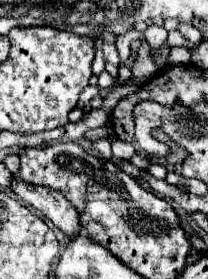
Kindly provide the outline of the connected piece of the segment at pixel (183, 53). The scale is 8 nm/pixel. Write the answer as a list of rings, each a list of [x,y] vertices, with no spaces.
[[[171,48],[171,56],[169,56],[169,64],[189,64],[191,62],[191,54],[187,48]]]

